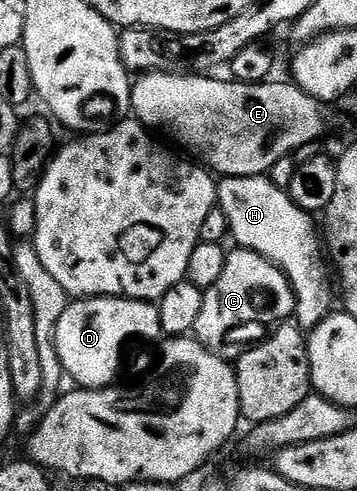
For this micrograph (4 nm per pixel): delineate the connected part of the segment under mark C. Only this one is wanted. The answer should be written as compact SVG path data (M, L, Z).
M233 248L225 255L223 264L223 276L211 284L211 288L205 291L203 296L203 309L199 312L199 320L195 320L193 334L197 341L202 342L204 346L217 348L217 345L232 332L236 326L249 326L252 322L273 322L272 324L285 324L294 317L296 308L296 296L293 294L292 284L289 278L284 274L280 267L275 263L269 262L261 254L254 251Z

